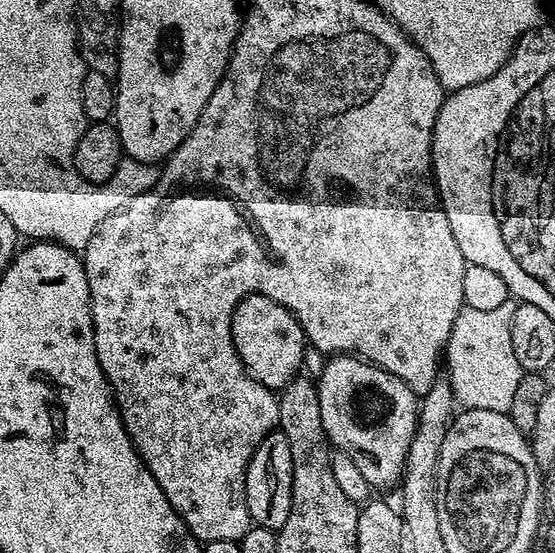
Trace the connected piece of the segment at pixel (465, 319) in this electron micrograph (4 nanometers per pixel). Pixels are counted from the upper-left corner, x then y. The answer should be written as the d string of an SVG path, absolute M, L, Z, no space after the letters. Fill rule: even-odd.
M509 301L502 304L502 308L493 308L487 312L469 306L465 306L460 311L446 347L446 378L451 382L454 396L461 407L507 414L510 403L514 401L514 391L517 390L522 377L522 369L517 357L514 356L514 345L511 339L511 324L515 310L516 306Z

